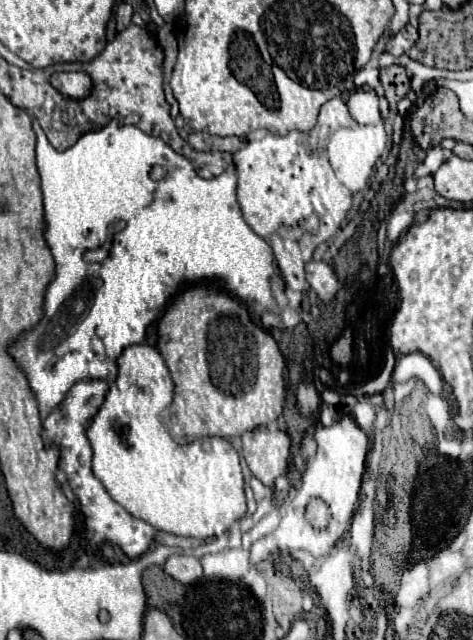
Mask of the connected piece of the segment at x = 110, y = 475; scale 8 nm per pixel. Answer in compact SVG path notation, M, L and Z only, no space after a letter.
M135 344L135 346L125 348L123 354L121 354L121 358L119 358L119 376L117 376L115 384L111 386L111 390L109 390L109 394L107 394L107 398L105 398L101 410L97 412L97 416L93 418L93 422L91 422L89 428L87 428L87 436L89 436L89 442L91 442L91 446L93 446L93 474L95 474L95 478L105 486L105 490L109 492L109 496L111 496L117 504L121 504L131 516L141 518L141 520L145 520L147 524L151 524L151 526L155 526L155 528L159 528L159 530L163 530L163 532L169 532L169 534L191 536L191 538L212 538L213 540L211 542L202 544L203 546L209 546L209 551L206 552L204 556L207 556L207 554L219 554L219 552L223 552L223 550L243 548L243 550L249 552L250 557L251 544L249 544L247 548L243 546L243 537L239 523L239 520L245 516L245 510L247 510L247 506L245 506L245 492L243 492L241 466L243 473L251 473L245 462L245 458L243 458L243 437L195 440L193 444L183 446L183 444L179 444L179 442L175 442L175 440L171 438L171 434L167 432L167 428L165 428L163 422L161 422L161 412L163 412L167 406L171 406L171 402L173 402L173 380L171 380L171 376L169 376L169 370L167 370L167 366L165 366L165 362L163 362L159 350L157 350L157 348L151 348L151 346L147 346L147 344Z

